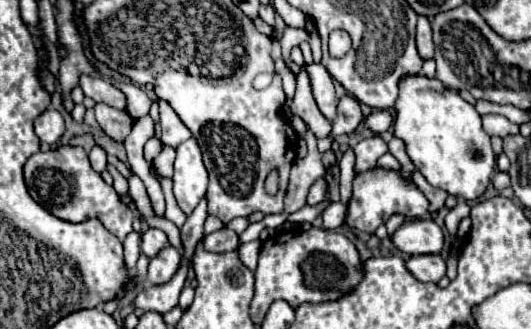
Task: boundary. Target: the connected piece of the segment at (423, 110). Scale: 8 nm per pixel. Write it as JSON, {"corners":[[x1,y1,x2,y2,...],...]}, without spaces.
{"corners":[[406,74,398,82,398,100,394,110,394,136,406,144,410,160,428,180,428,184,442,188,448,194,456,194,460,200,474,200,484,194,496,166,496,156,490,146,490,136,482,130,480,114,472,104,468,104,458,92,446,88,436,76,428,78,424,74]]}

